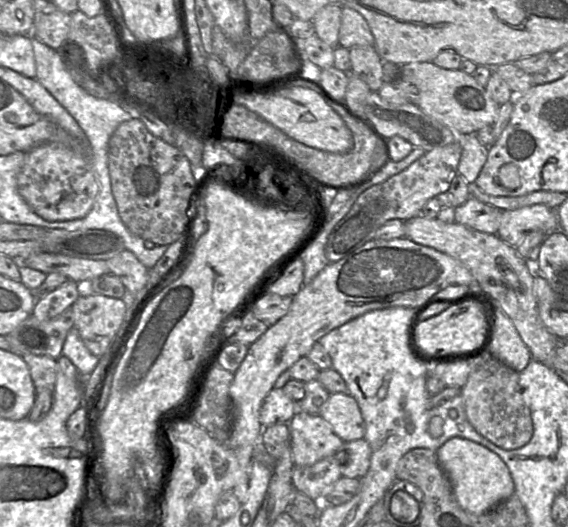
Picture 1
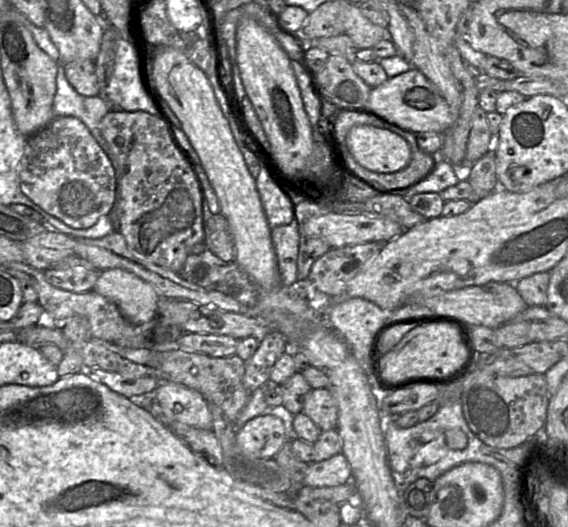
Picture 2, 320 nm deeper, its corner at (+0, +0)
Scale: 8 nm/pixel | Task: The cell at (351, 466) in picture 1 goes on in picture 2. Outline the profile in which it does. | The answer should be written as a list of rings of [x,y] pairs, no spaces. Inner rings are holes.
[[[342,452],[321,462],[309,465],[303,485],[311,487],[335,487],[351,482],[352,471]]]

